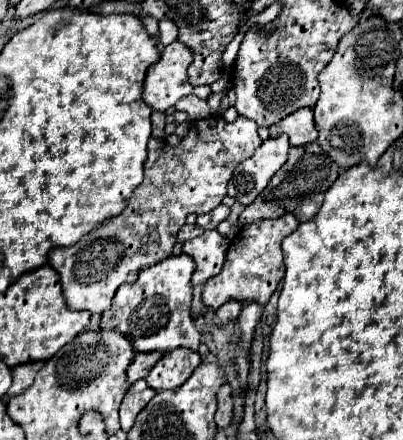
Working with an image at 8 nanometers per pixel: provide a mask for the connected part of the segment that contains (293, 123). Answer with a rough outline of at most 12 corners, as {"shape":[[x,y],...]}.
{"shape":[[311,107],[271,125],[271,137],[287,133],[291,145],[317,139]]}

